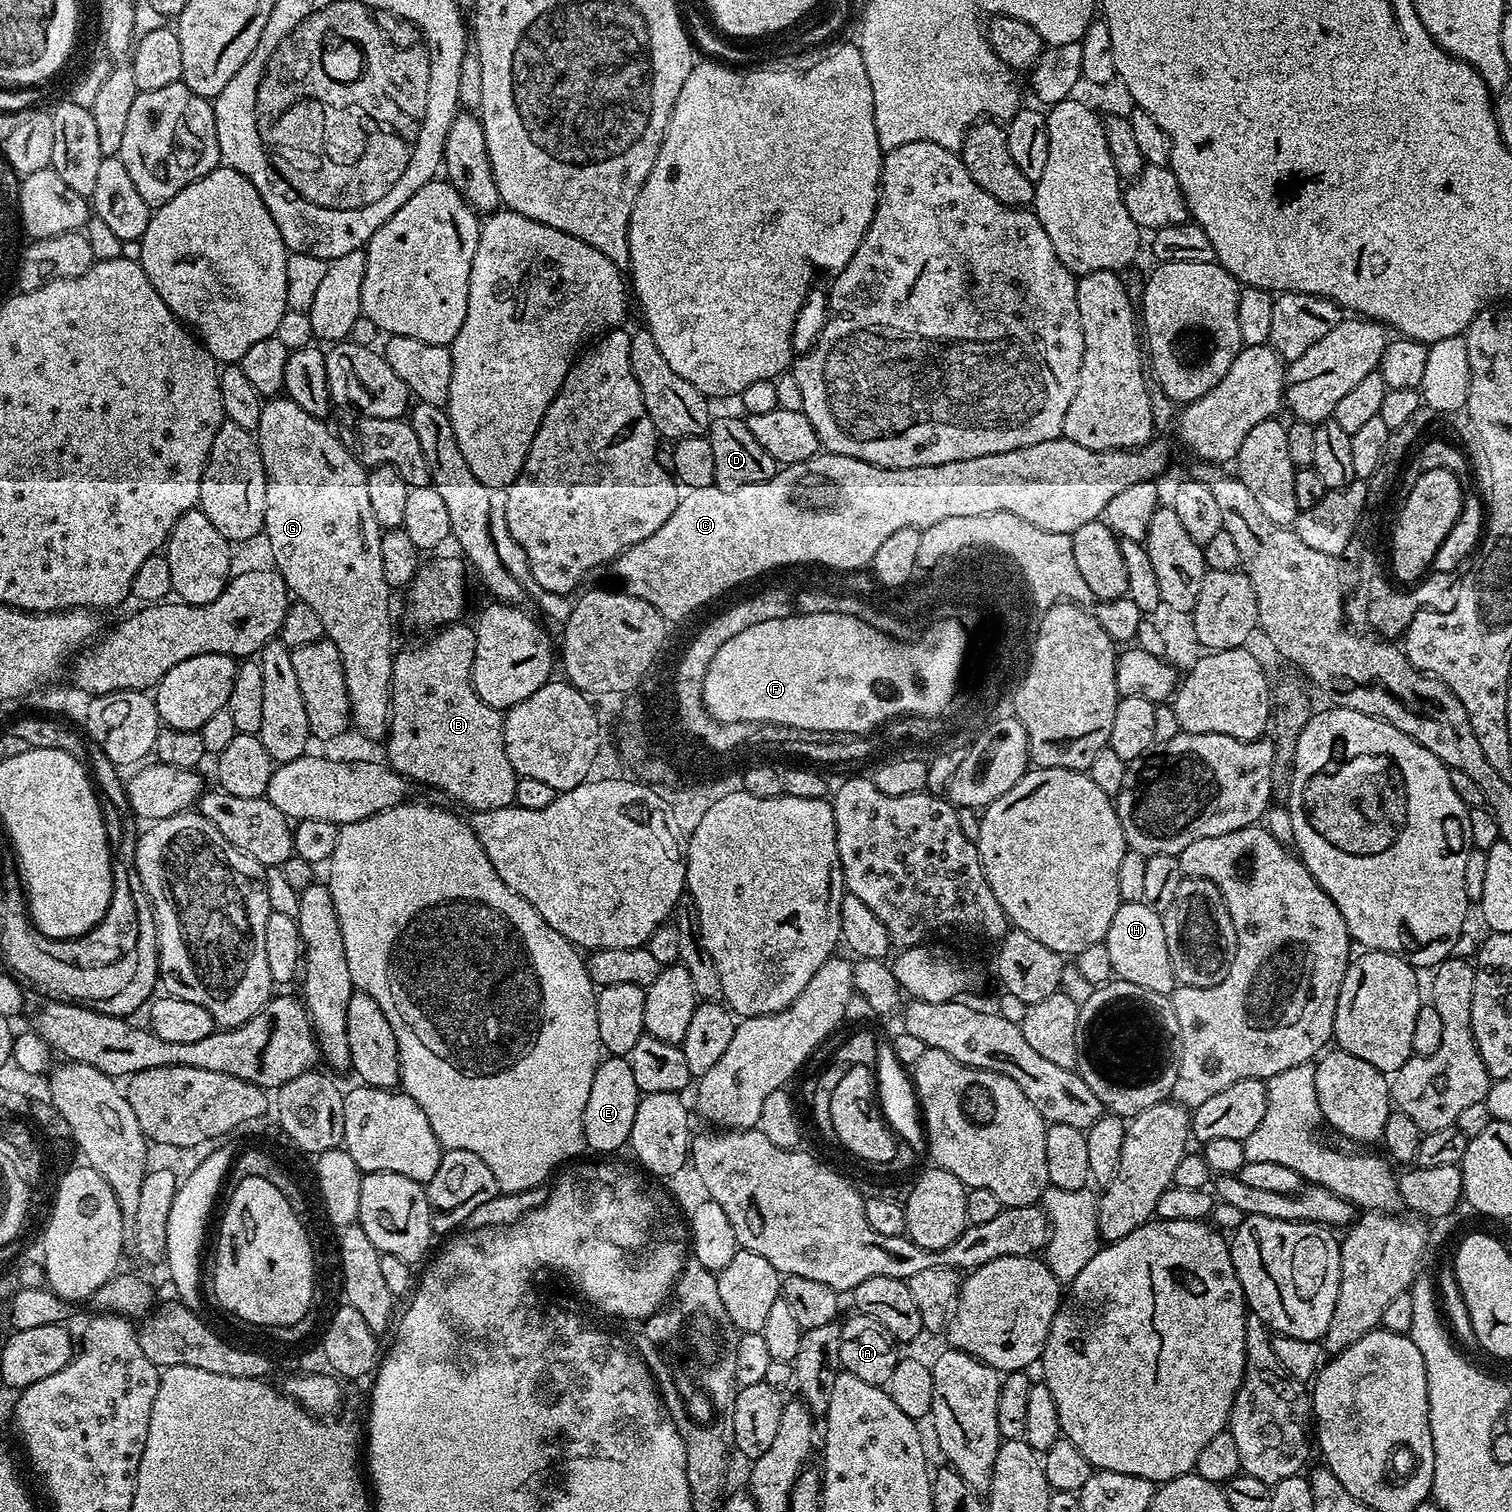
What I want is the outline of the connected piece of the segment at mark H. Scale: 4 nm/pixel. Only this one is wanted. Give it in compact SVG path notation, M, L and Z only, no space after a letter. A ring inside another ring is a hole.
M1121 903L1114 914L1114 922L1110 922L1110 930L1102 941L1106 950L1110 950L1110 966L1115 979L1134 982L1134 986L1143 986L1146 990L1154 990L1154 994L1171 997L1178 987L1176 975L1170 966L1170 950L1166 950L1166 930L1164 918L1144 903Z

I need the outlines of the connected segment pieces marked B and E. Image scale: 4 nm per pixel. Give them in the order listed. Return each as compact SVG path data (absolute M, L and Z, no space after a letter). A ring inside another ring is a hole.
M457 622L445 624L443 628L437 628L425 638L421 644L412 644L409 648L404 648L395 653L392 661L392 706L390 709L390 719L386 733L386 745L388 744L387 763L399 774L407 776L409 781L420 784L429 784L432 788L437 788L440 792L445 792L448 796L453 796L460 804L465 804L472 812L482 810L498 810L499 808L513 807L516 798L517 775L514 766L510 766L510 758L506 758L506 746L504 745L504 716L501 709L492 708L478 694L472 685L472 667L474 666L474 650L476 649L476 629L471 623Z
M601 1059L590 1086L590 1098L586 1098L584 1138L587 1147L592 1147L596 1152L612 1152L620 1147L623 1149L634 1126L634 1114L641 1095L640 1087L634 1082L634 1070L630 1070L627 1059Z

